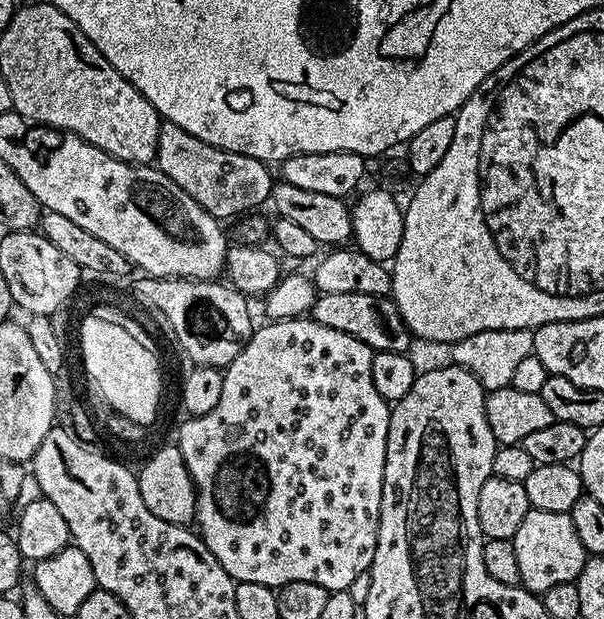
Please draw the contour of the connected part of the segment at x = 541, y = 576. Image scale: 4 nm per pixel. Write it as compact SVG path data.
M531 509L524 517L524 521L520 521L520 529L516 529L513 540L516 558L520 564L520 584L527 591L535 593L552 589L552 585L575 582L588 558L584 545L580 545L580 537L576 537L576 525L572 525L569 513L544 513Z

